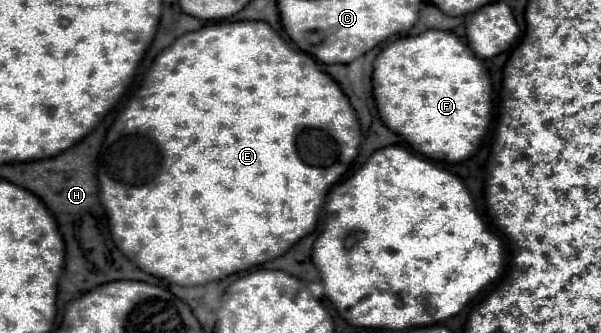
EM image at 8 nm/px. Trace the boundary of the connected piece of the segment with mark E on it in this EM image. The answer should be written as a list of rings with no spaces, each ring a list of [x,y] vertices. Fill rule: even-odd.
[[[264,21],[208,23],[196,32],[180,36],[172,46],[168,46],[156,56],[140,88],[112,124],[110,134],[106,134],[100,154],[100,200],[104,206],[120,204],[106,206],[112,240],[122,250],[122,254],[128,260],[132,260],[140,270],[178,286],[206,284],[248,270],[252,266],[260,266],[268,260],[282,256],[292,244],[296,244],[300,238],[304,238],[316,228],[322,204],[332,184],[336,184],[338,178],[342,178],[348,164],[358,156],[358,144],[360,124],[356,112],[350,106],[350,100],[340,90],[340,86],[316,66],[316,62],[308,54],[290,48],[278,36],[278,32],[272,30]]]

